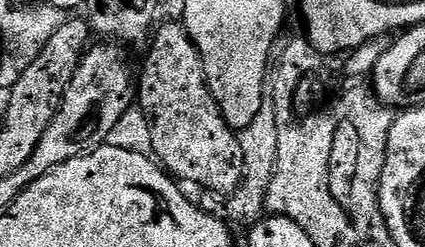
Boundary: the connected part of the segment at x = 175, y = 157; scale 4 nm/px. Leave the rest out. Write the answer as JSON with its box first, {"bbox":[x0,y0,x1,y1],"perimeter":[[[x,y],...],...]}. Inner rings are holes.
{"bbox":[137,22,243,194],"perimeter":[[[179,22],[161,24],[158,25],[159,33],[143,60],[143,73],[140,71],[137,76],[137,104],[138,107],[143,107],[143,112],[147,115],[147,128],[151,131],[150,151],[163,171],[176,181],[184,185],[196,184],[211,192],[234,194],[243,180],[243,155],[236,129],[227,125],[209,90],[203,59],[195,49],[186,28]]]}

